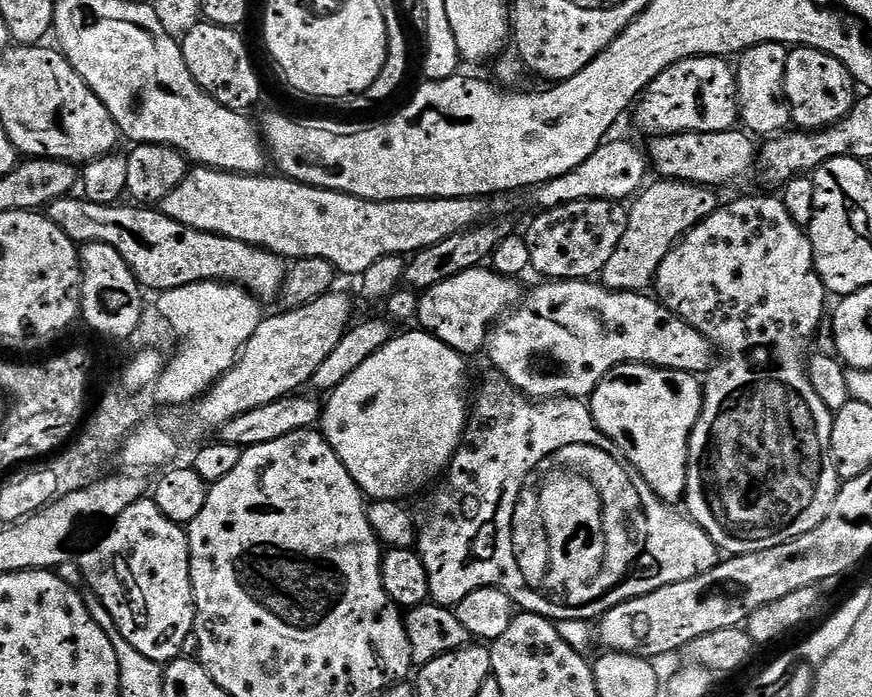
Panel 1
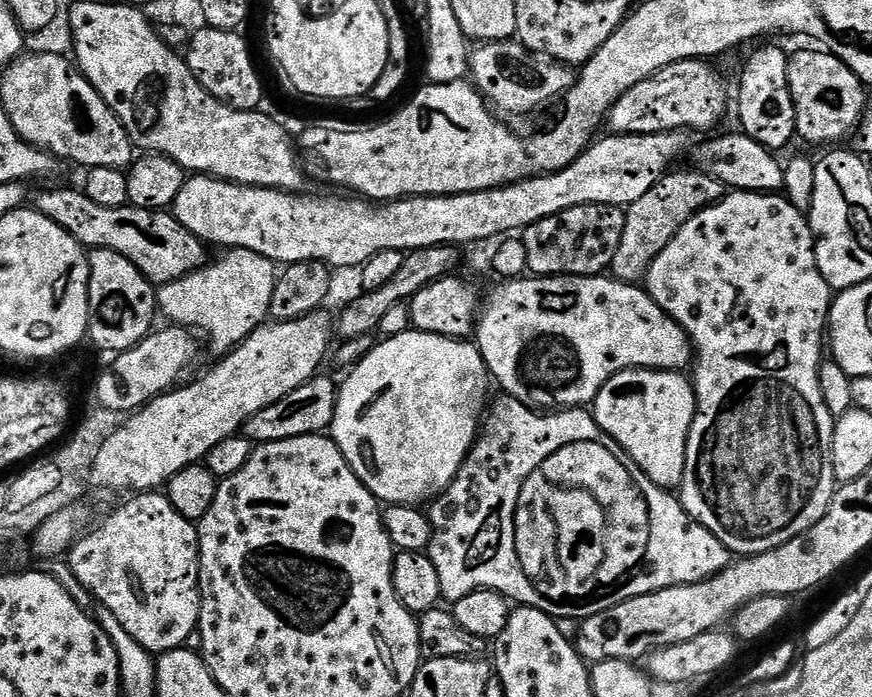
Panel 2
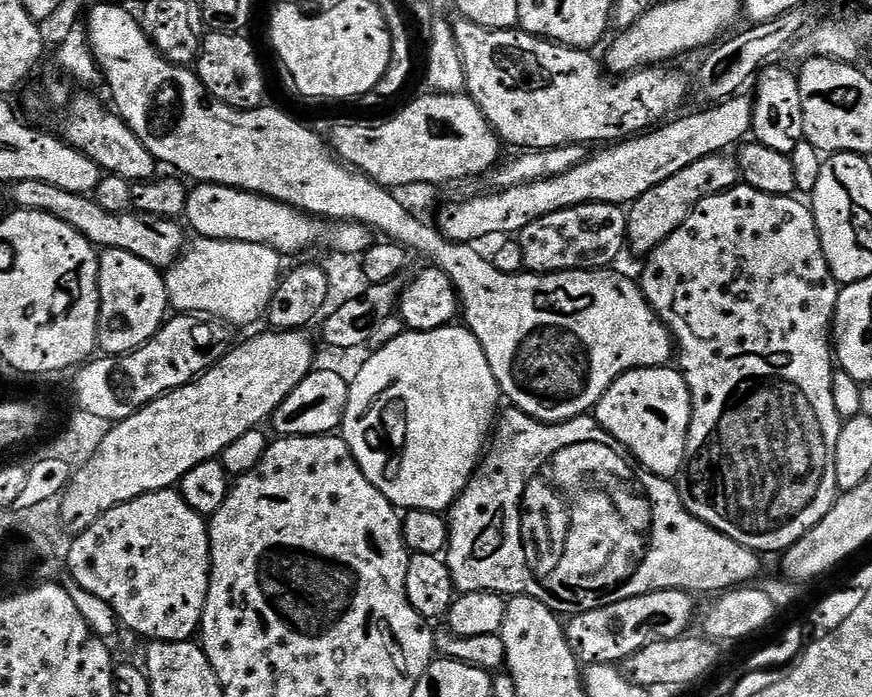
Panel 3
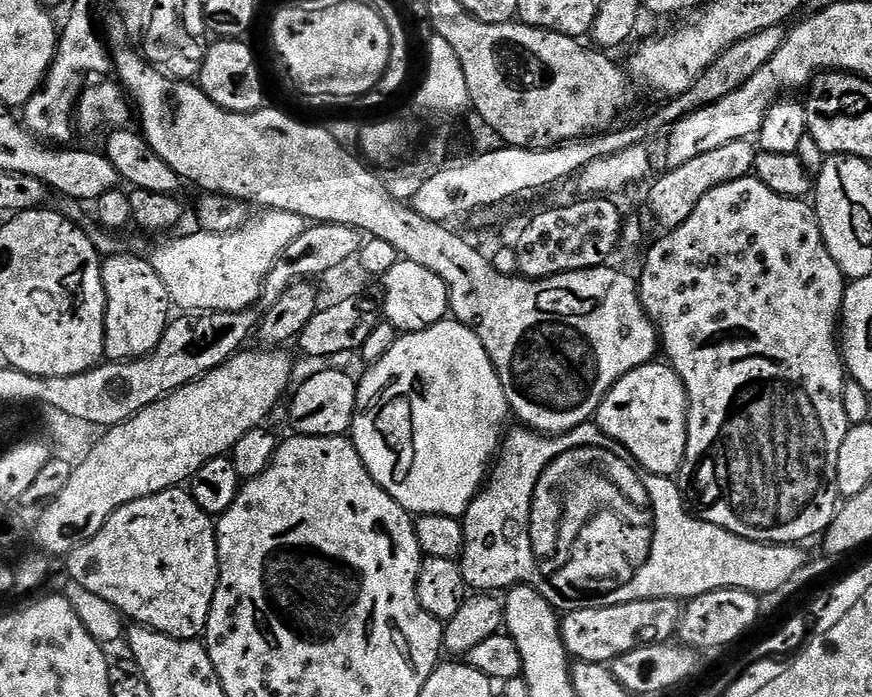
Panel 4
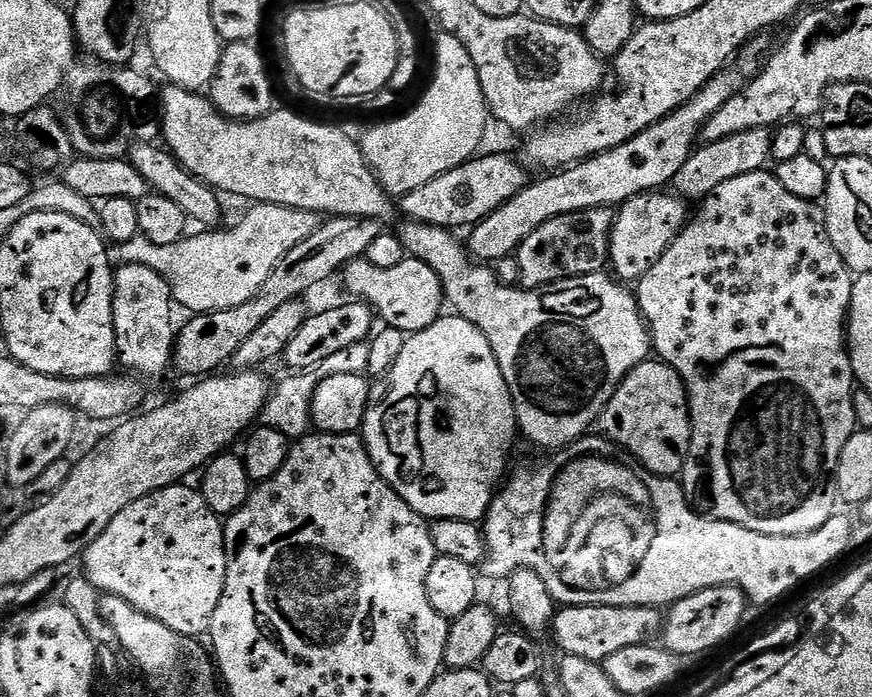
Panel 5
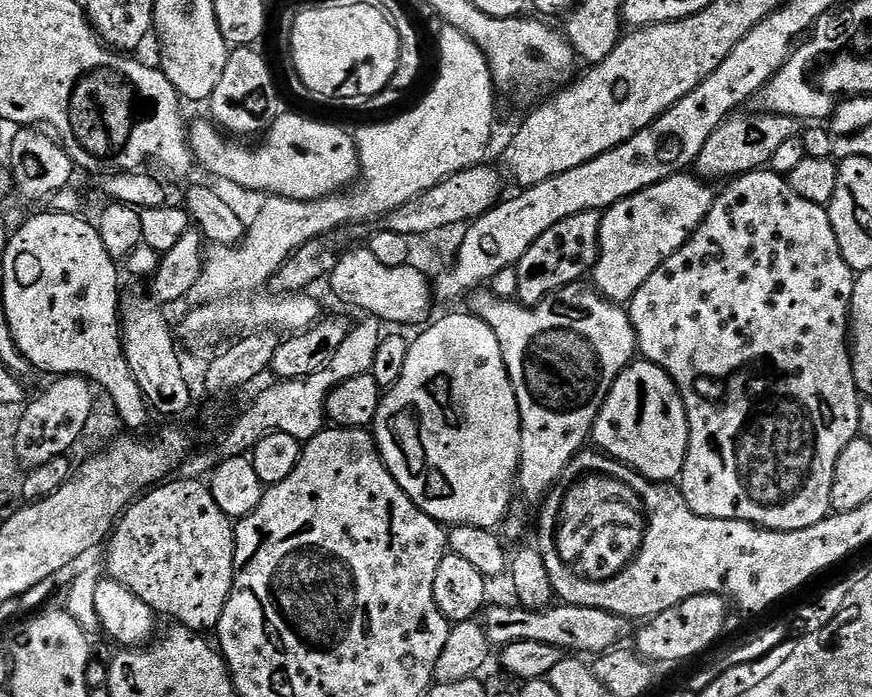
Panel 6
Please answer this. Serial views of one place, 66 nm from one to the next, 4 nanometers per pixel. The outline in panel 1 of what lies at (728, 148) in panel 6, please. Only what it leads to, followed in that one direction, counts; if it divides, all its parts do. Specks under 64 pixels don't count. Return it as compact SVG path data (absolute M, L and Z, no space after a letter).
M663 178L657 181L657 184L649 183L631 201L626 234L622 234L622 242L618 242L618 250L614 250L610 262L606 262L606 266L599 274L599 283L605 288L612 289L613 292L647 293L655 285L662 258L670 254L672 247L695 224L714 214L722 203L721 197L716 197L712 193L715 191L703 184L688 184L685 180Z

